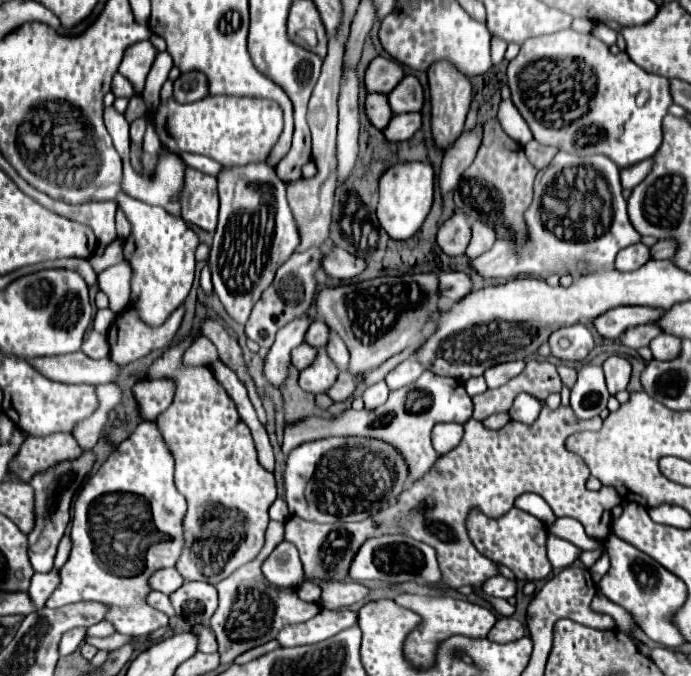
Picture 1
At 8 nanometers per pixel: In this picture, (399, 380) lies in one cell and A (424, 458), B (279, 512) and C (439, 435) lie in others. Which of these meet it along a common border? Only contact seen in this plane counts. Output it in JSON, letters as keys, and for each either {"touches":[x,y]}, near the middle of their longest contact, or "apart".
{"A":{"touches":[409,383]},"B":"apart","C":"apart"}

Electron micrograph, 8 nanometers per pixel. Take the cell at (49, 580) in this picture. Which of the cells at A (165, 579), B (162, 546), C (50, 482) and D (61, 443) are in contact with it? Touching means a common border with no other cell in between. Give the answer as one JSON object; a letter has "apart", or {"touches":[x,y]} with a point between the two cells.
{"A":"apart","B":{"touches":[59,580]},"C":{"touches":[44,572]},"D":"apart"}

